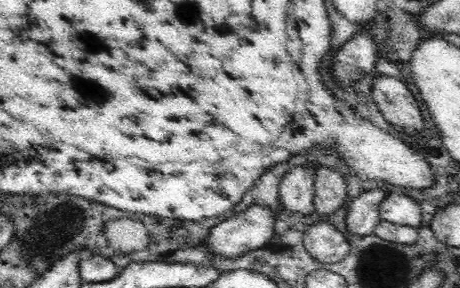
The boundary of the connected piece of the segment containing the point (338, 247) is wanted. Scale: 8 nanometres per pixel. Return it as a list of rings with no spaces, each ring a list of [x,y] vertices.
[[[316,221],[305,229],[303,243],[306,250],[324,266],[343,261],[349,253],[348,236],[328,221]]]

